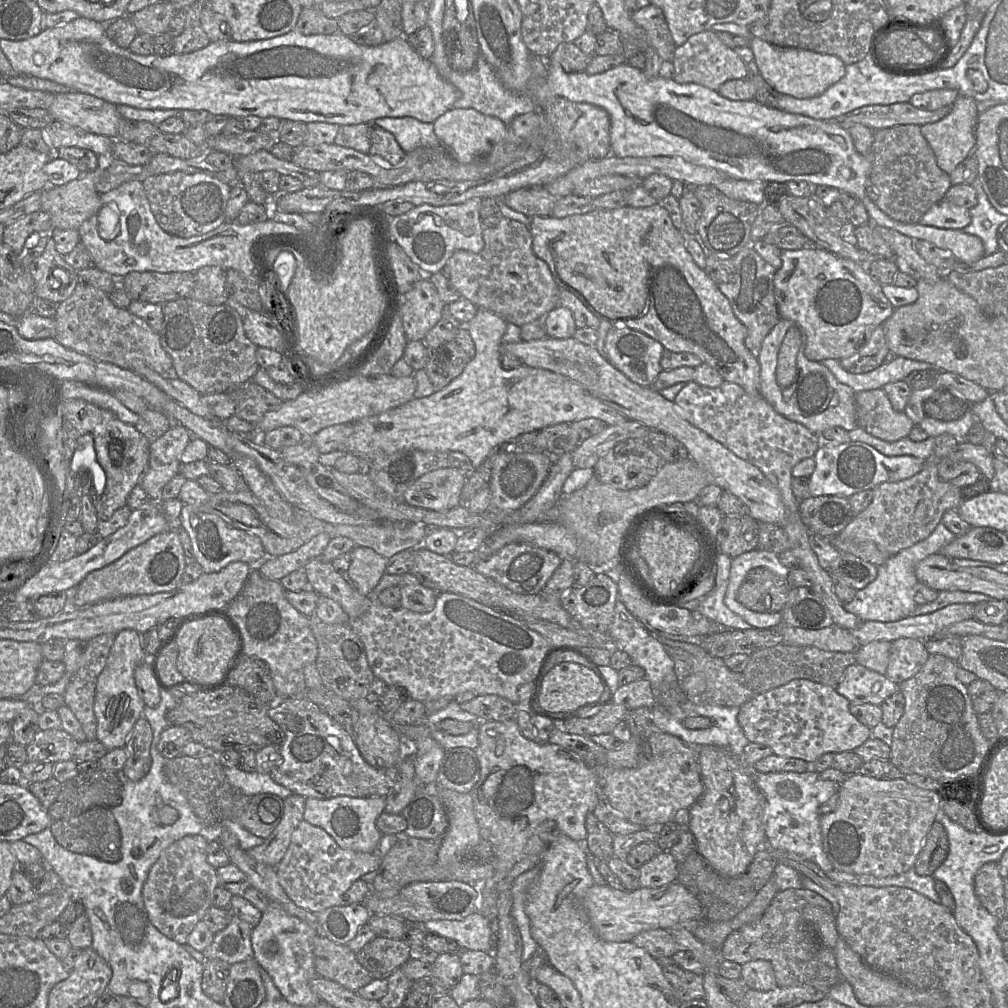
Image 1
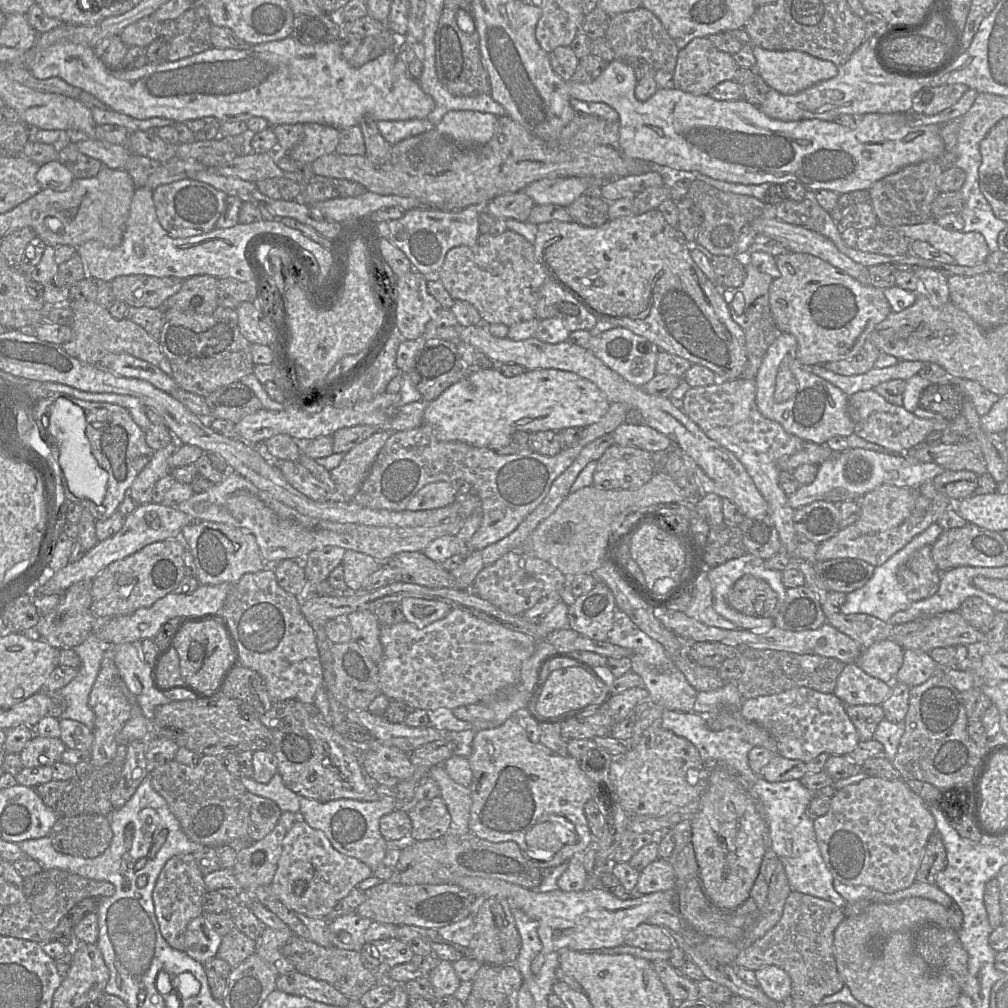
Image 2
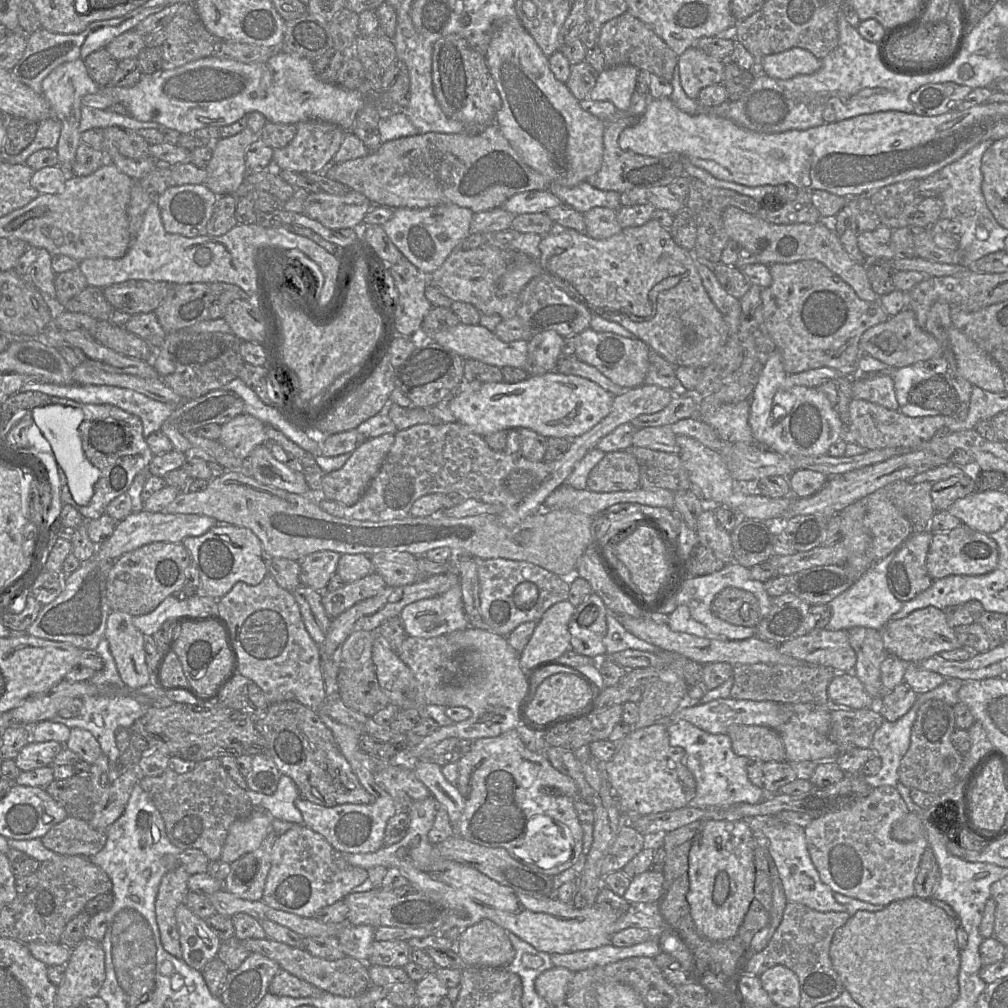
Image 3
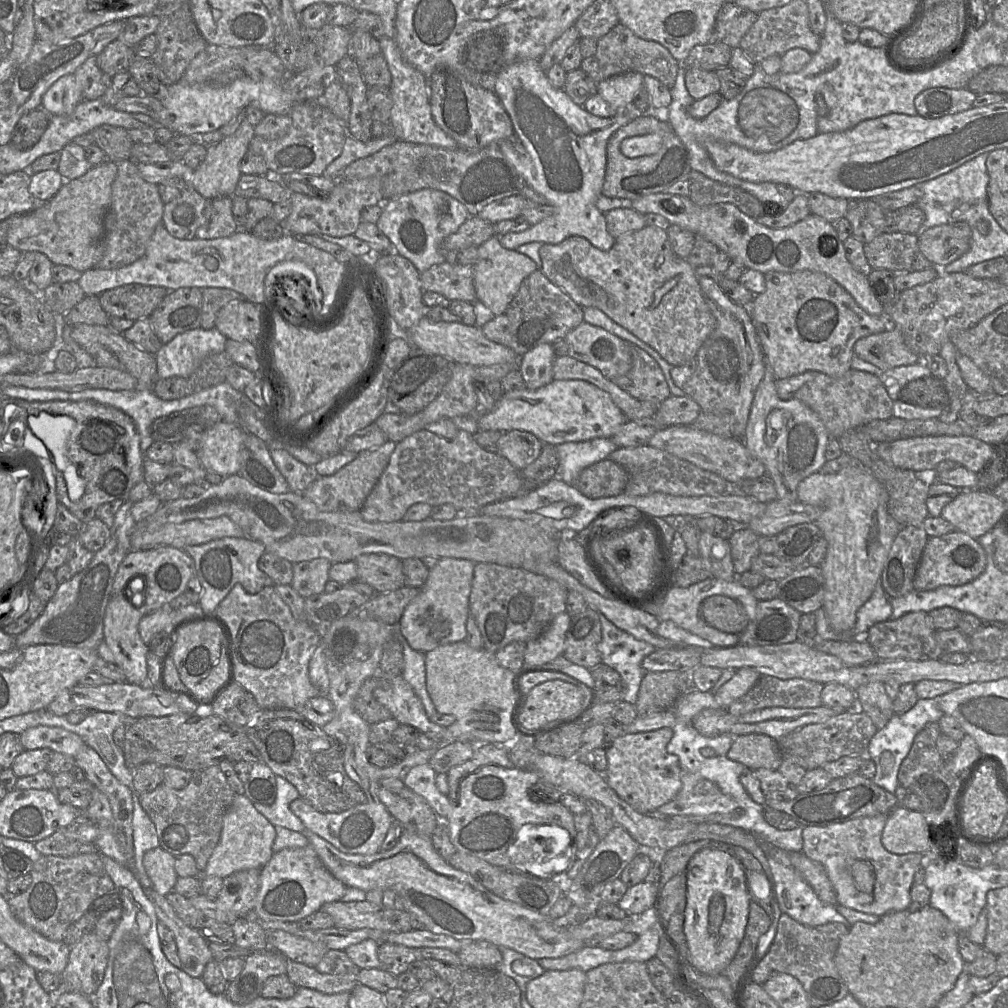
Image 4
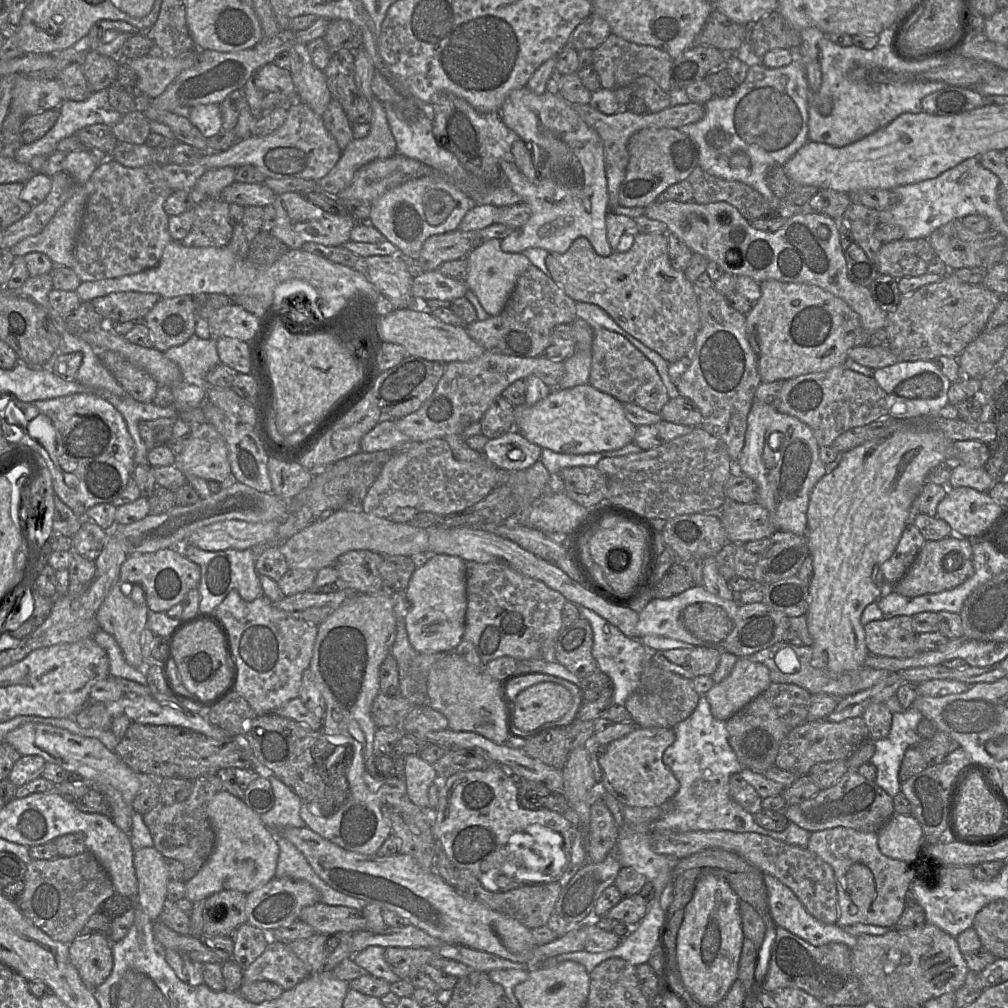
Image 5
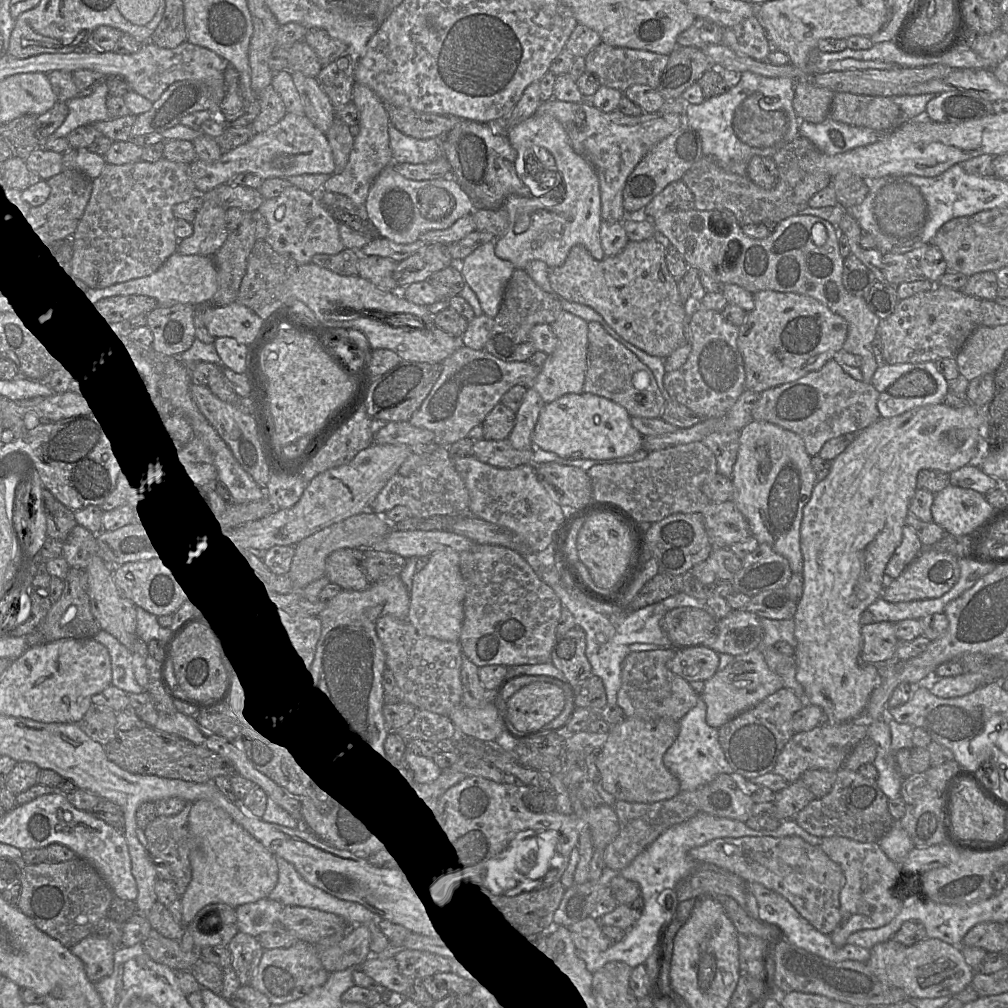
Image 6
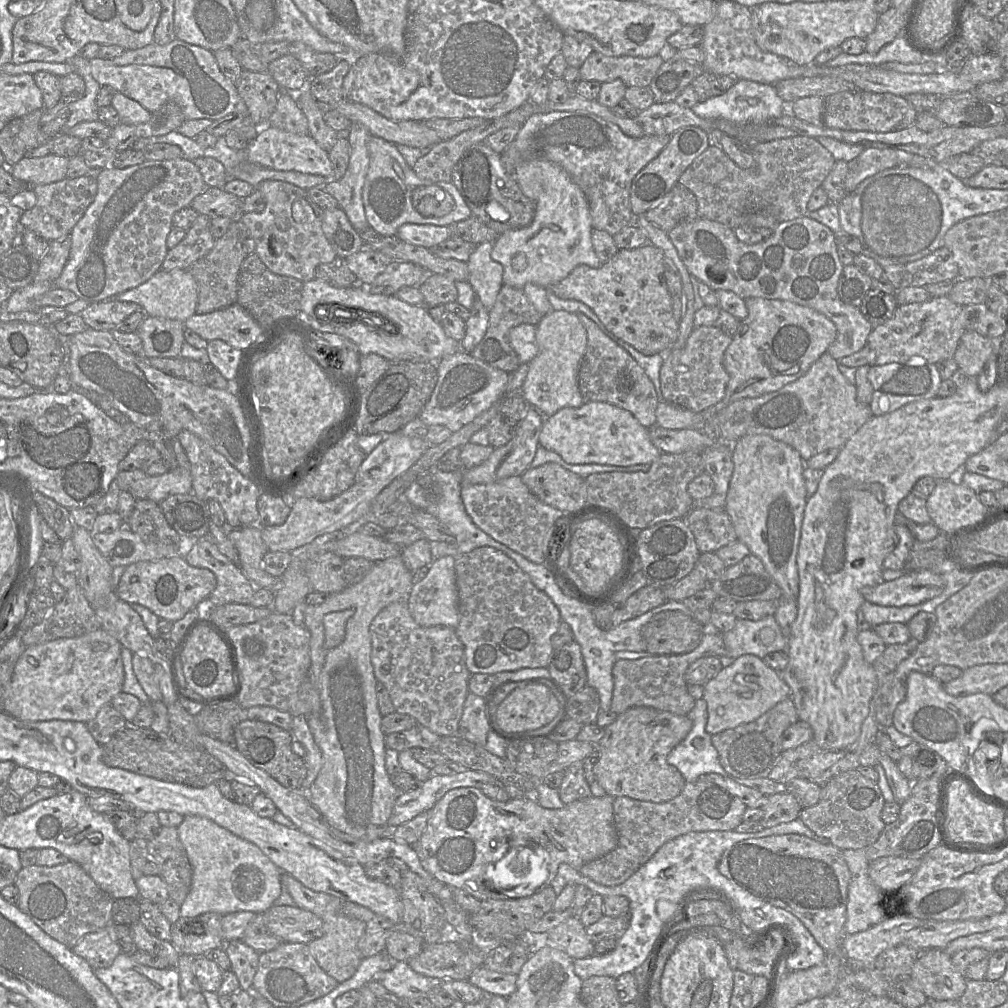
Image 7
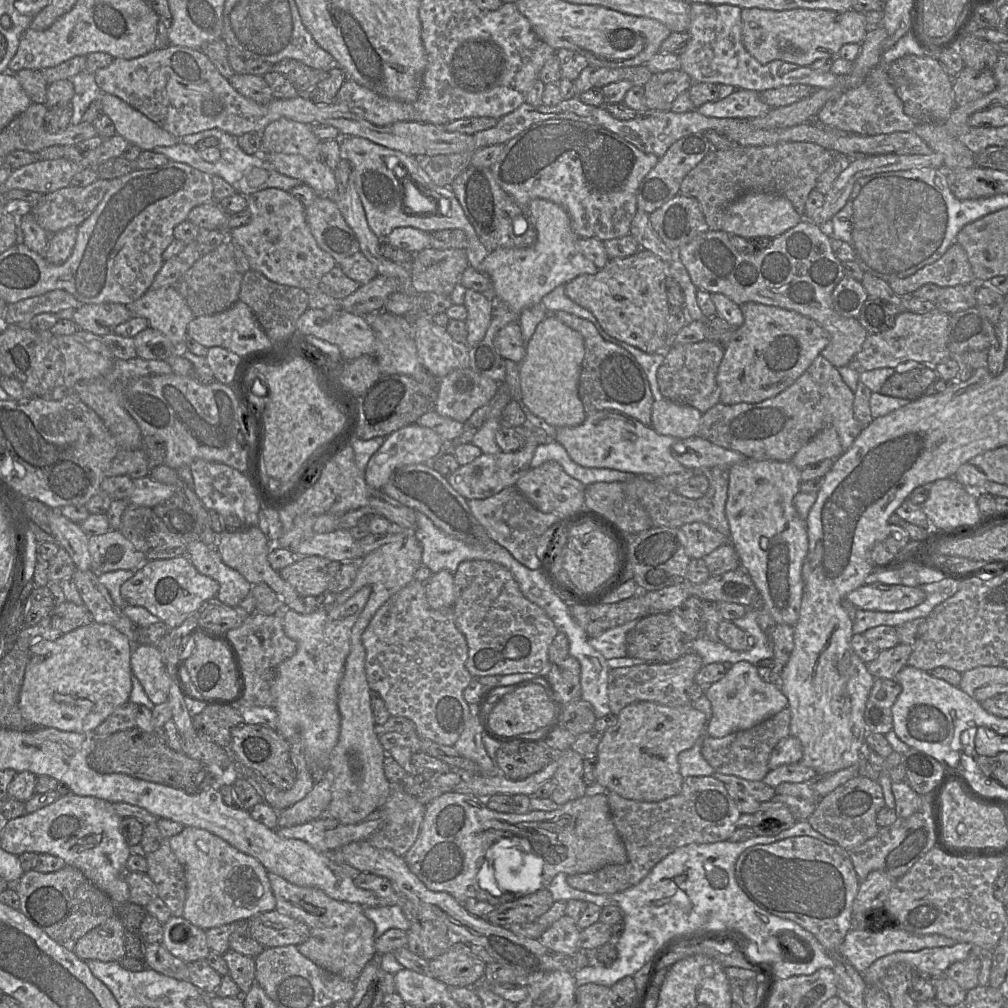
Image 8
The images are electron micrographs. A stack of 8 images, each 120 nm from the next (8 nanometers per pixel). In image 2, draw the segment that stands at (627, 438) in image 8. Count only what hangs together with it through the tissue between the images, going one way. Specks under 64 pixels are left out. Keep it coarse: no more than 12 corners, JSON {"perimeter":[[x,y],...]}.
{"perimeter":[[559,369],[469,372],[425,408],[444,441],[497,450],[518,431],[609,411]]}

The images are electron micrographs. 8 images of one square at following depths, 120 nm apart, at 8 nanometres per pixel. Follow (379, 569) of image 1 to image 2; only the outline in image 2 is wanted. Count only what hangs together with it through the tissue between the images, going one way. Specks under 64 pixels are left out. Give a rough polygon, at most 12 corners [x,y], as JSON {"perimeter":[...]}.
{"perimeter":[[346,550],[341,565],[351,593],[379,567],[373,557]]}

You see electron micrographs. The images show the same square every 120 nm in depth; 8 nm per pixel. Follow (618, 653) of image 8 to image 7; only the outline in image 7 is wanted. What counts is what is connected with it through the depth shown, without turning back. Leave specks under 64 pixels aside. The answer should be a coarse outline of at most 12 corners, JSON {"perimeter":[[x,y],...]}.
{"perimeter":[[681,601],[666,603],[606,632],[614,651],[646,651],[641,629],[660,612],[693,617]]}

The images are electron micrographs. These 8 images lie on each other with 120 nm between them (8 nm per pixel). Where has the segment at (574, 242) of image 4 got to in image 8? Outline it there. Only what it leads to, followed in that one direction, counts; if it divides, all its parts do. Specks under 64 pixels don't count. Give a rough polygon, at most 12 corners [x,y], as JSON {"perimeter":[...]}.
{"perimeter":[[639,249],[565,284],[610,336],[669,347],[667,264]]}

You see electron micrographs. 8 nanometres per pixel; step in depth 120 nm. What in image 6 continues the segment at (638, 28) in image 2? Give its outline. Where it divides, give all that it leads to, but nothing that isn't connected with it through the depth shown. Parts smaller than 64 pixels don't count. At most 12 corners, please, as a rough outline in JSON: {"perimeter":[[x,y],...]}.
{"perimeter":[[601,41],[586,71],[603,86],[656,89],[668,55]]}

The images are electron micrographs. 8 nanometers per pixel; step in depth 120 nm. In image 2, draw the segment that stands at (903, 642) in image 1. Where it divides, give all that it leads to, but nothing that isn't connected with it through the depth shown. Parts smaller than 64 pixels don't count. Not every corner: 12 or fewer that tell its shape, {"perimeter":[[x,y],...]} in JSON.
{"perimeter":[[904,650],[894,681],[909,687],[927,681],[939,666],[926,652]]}

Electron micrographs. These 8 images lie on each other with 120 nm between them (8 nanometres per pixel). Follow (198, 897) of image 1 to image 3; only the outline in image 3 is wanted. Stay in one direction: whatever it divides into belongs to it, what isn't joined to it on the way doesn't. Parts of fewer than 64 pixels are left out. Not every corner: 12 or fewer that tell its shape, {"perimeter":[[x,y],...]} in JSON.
{"perimeter":[[180,864],[161,879],[155,903],[162,946],[182,959],[175,912],[189,893]]}

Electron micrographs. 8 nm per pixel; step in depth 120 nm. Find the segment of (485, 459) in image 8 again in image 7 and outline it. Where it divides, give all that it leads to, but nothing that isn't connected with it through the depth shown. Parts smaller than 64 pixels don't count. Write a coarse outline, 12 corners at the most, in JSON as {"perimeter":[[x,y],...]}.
{"perimeter":[[529,407],[516,435],[478,466],[463,484],[521,476],[531,466],[543,417]]}

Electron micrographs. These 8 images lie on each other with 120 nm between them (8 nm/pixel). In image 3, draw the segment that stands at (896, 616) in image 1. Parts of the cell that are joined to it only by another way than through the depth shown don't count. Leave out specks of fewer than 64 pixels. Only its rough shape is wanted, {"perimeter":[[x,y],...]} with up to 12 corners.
{"perimeter":[[900,547],[827,603],[825,629],[879,630],[903,602],[887,581]]}

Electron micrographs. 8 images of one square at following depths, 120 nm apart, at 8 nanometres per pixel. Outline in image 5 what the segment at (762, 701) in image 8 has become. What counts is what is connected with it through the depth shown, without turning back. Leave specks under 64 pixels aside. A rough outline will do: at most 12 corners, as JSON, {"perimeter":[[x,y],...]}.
{"perimeter":[[740,657],[705,694],[726,721],[771,684],[769,669]]}

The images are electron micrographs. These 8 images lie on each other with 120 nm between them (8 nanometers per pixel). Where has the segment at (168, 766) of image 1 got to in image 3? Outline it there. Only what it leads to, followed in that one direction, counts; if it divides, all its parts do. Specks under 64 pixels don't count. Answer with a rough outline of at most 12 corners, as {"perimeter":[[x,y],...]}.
{"perimeter":[[220,759],[139,785],[169,841],[220,860],[256,809]]}

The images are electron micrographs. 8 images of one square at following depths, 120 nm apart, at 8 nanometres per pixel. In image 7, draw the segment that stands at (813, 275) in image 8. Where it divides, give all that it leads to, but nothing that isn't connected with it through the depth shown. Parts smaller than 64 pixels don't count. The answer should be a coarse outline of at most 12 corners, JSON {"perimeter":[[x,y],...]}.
{"perimeter":[[806,216],[748,245],[696,218],[668,232],[689,273],[744,300],[812,308],[860,351],[873,326],[837,293],[837,236]]}

